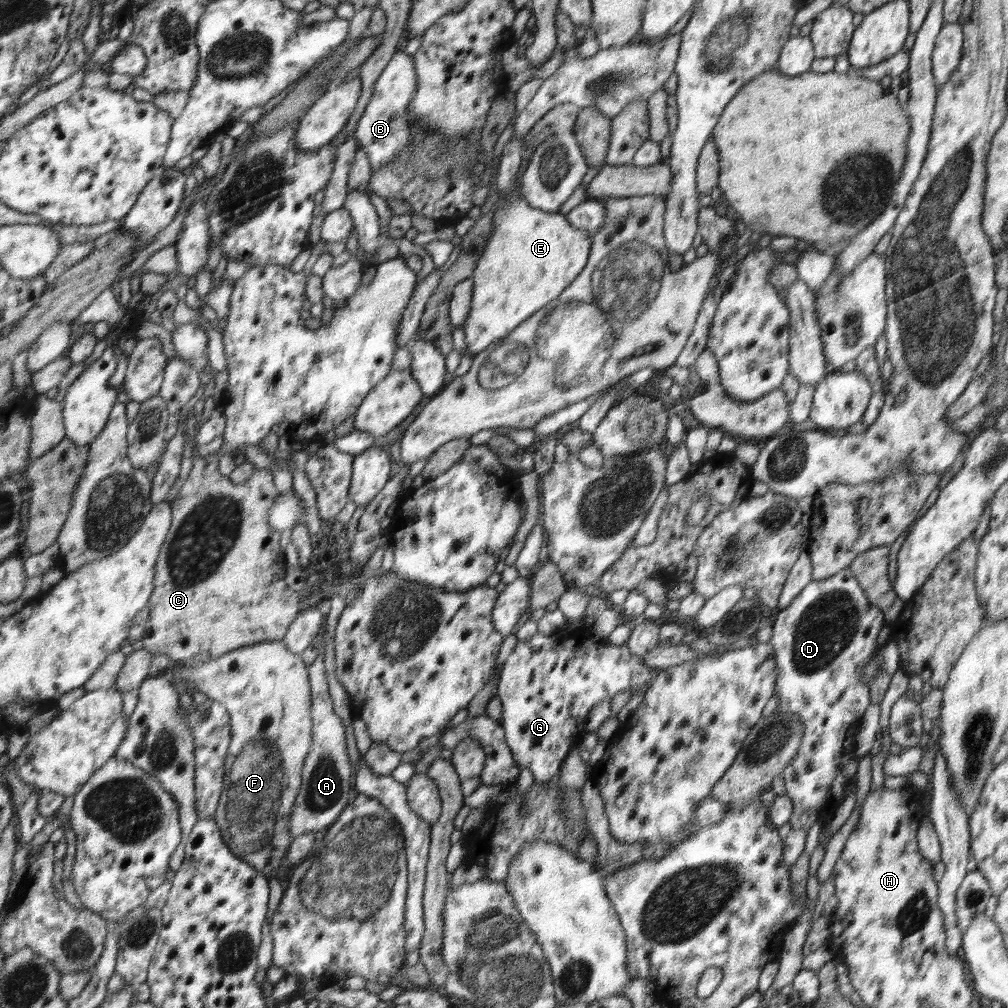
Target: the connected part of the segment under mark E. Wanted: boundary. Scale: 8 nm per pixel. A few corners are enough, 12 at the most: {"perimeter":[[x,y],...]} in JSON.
{"perimeter":[[523,140],[500,156],[505,202],[465,320],[476,355],[567,290],[591,237],[532,208]]}

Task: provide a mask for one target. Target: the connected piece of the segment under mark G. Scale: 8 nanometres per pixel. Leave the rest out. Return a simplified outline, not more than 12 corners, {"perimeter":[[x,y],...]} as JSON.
{"perimeter":[[541,632],[499,674],[515,763],[549,781],[592,707],[655,668],[625,645]]}

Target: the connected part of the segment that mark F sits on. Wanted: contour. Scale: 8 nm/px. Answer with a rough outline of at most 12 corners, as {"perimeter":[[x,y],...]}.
{"perimeter":[[278,640],[182,666],[226,703],[216,817],[264,876],[282,868],[314,744],[311,682]]}

